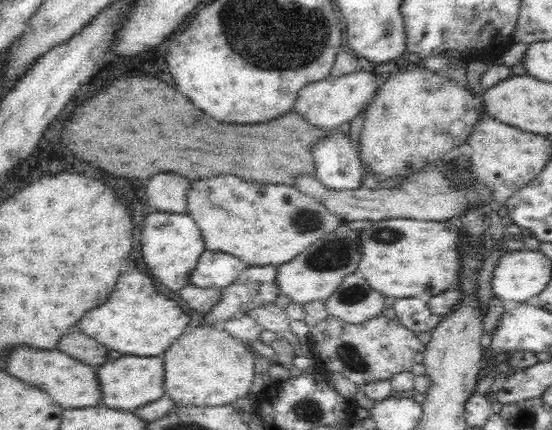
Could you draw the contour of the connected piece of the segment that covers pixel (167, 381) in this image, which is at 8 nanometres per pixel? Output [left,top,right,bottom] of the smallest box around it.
[162,320,255,407]

